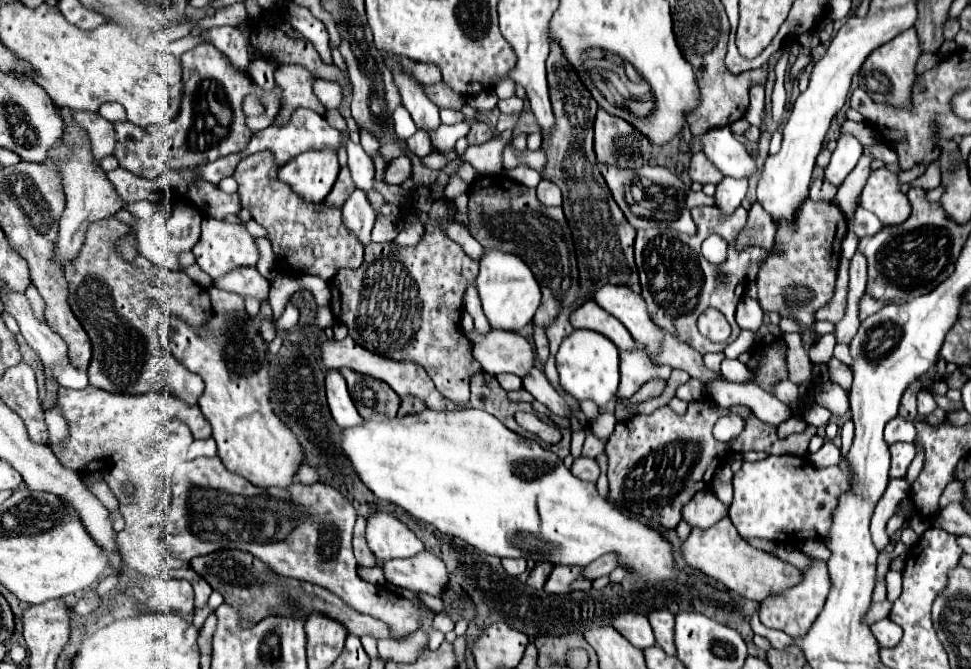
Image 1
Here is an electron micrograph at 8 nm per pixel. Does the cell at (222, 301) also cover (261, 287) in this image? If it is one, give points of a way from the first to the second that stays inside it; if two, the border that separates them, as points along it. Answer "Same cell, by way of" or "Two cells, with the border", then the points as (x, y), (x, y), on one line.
Two cells, with the border (215, 286), (219, 289), (224, 289), (225, 291), (237, 293), (237, 295), (241, 295), (241, 297), (244, 298)

